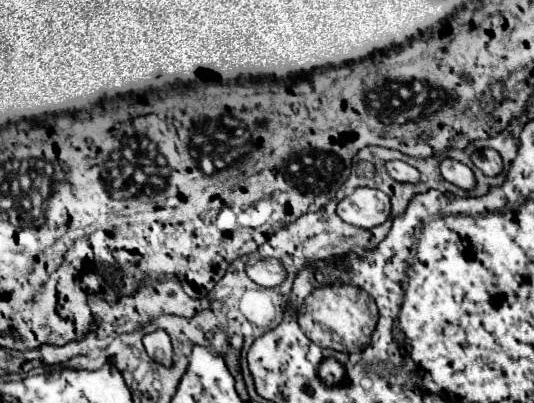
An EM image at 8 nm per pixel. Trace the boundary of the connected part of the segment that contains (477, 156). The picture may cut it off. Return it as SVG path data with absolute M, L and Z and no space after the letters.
M482 148L482 150L476 150L470 160L474 162L476 168L480 168L486 176L496 176L502 172L502 158L496 150L492 148Z

